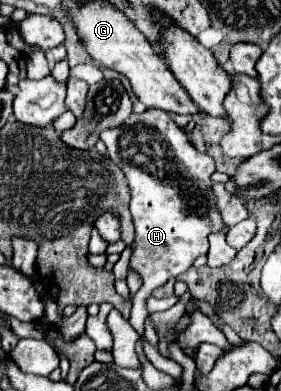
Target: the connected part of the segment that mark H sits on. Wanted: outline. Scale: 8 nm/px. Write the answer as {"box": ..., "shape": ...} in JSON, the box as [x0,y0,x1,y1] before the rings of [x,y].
{"box":[100,110,226,336],"shape":[[[146,110],[132,114],[120,128],[102,132],[100,140],[106,144],[110,160],[124,172],[132,190],[130,212],[136,226],[136,240],[130,268],[144,278],[144,284],[132,296],[130,324],[142,336],[150,292],[186,272],[198,256],[208,252],[210,232],[226,228],[216,206],[216,196],[212,194],[210,176],[216,164],[188,142],[186,132],[166,112]]]}

